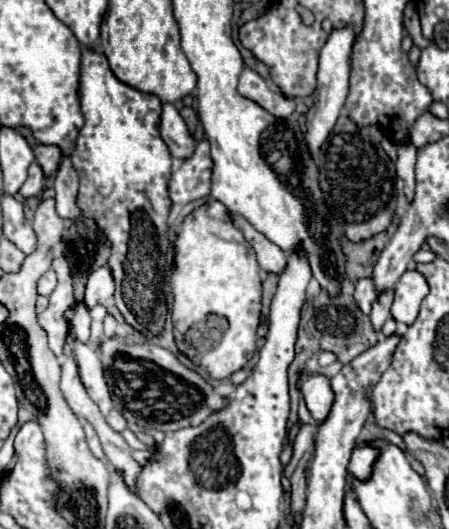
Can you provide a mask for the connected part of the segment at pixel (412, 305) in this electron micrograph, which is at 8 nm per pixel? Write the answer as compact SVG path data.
M415 269L405 271L399 283L395 285L395 301L391 307L393 319L405 325L411 325L419 315L419 307L427 295L427 289L429 285L419 271Z

